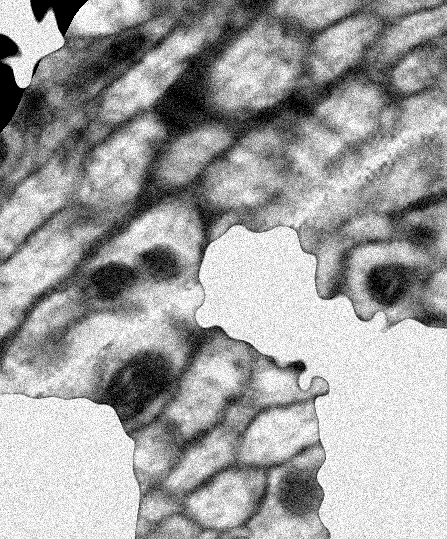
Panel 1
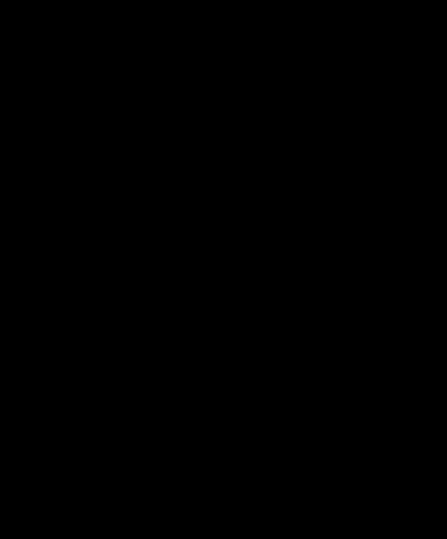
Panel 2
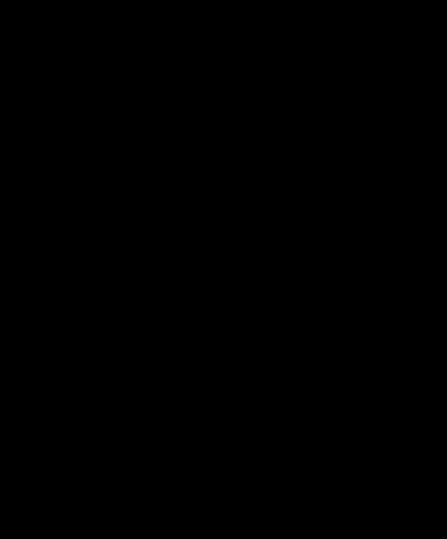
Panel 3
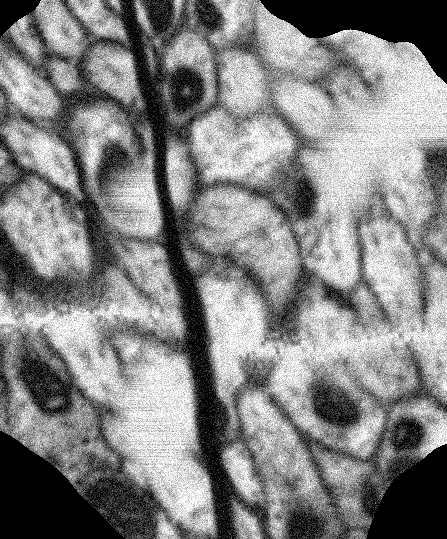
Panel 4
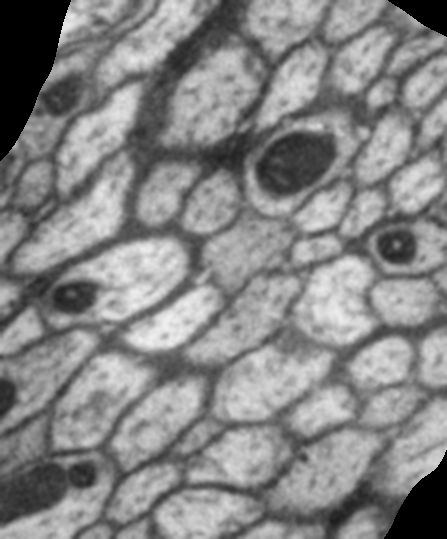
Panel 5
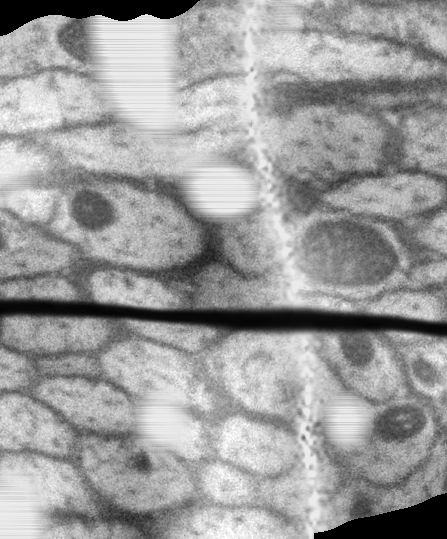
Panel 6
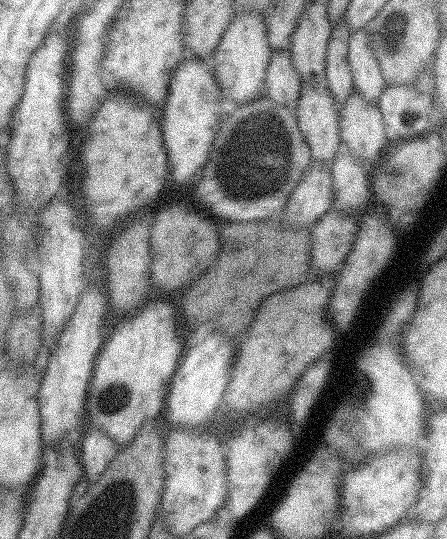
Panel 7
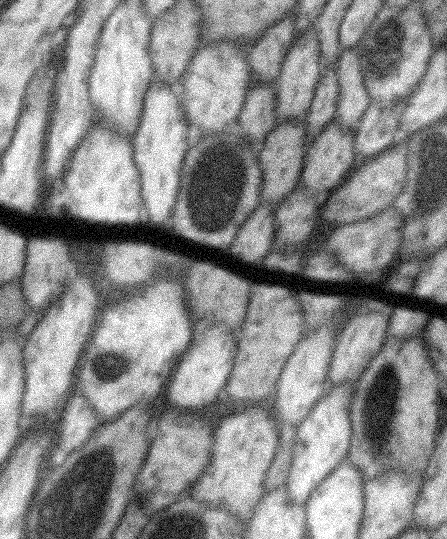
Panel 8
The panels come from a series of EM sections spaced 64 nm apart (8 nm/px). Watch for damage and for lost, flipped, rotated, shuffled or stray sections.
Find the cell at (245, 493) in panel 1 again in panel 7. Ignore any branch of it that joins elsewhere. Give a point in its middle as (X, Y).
(298, 498)

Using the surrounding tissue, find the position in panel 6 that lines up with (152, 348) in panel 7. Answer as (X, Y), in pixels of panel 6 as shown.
(147, 241)

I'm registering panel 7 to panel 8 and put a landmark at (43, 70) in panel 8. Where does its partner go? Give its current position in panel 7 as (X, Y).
(44, 54)

